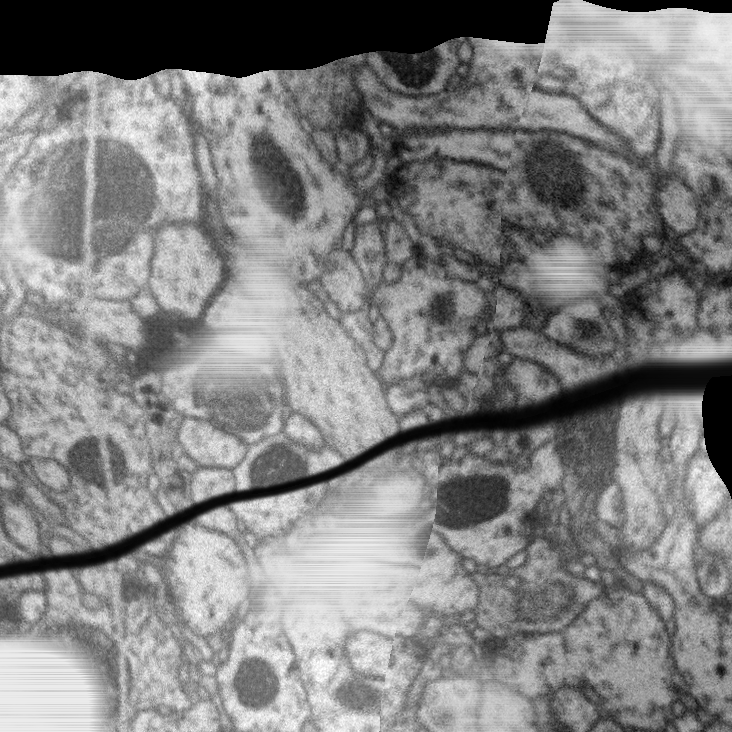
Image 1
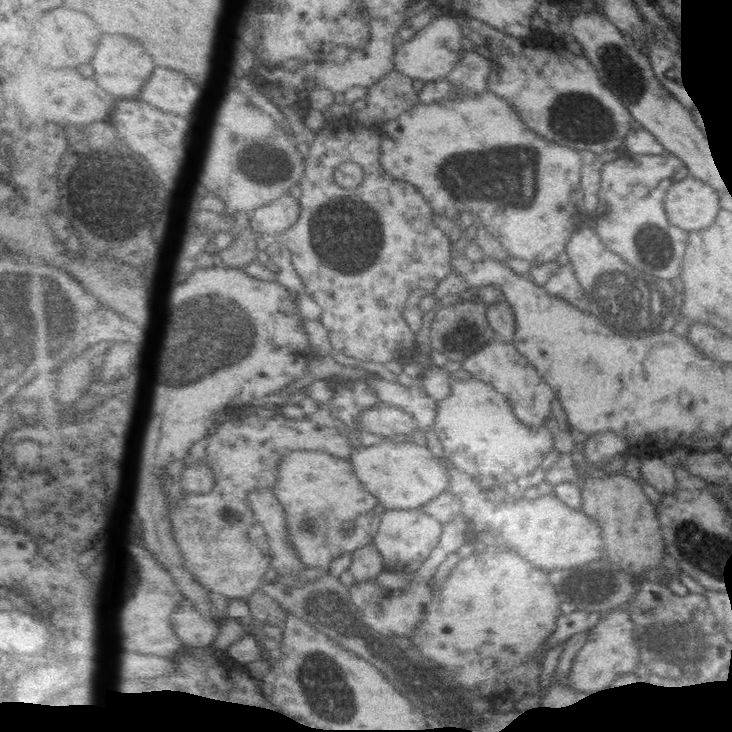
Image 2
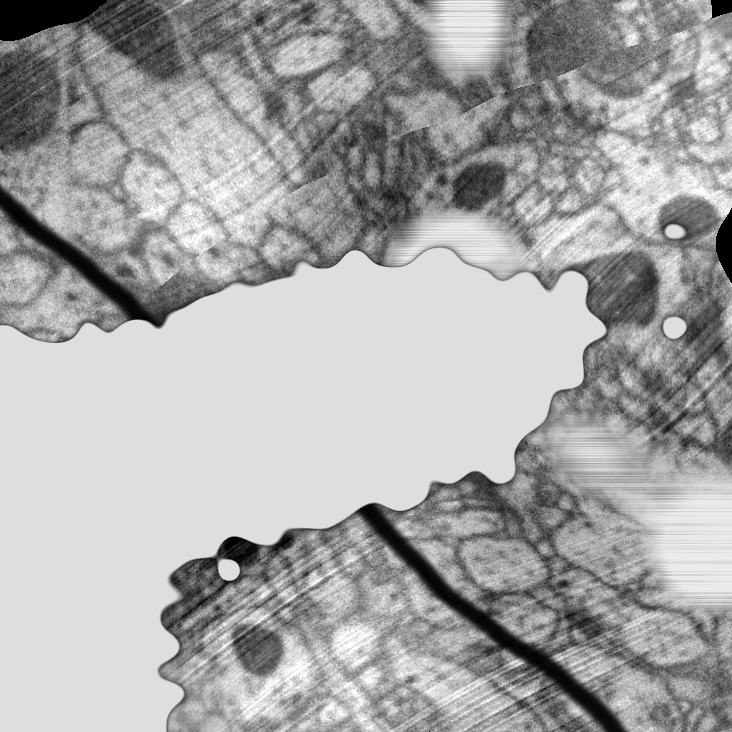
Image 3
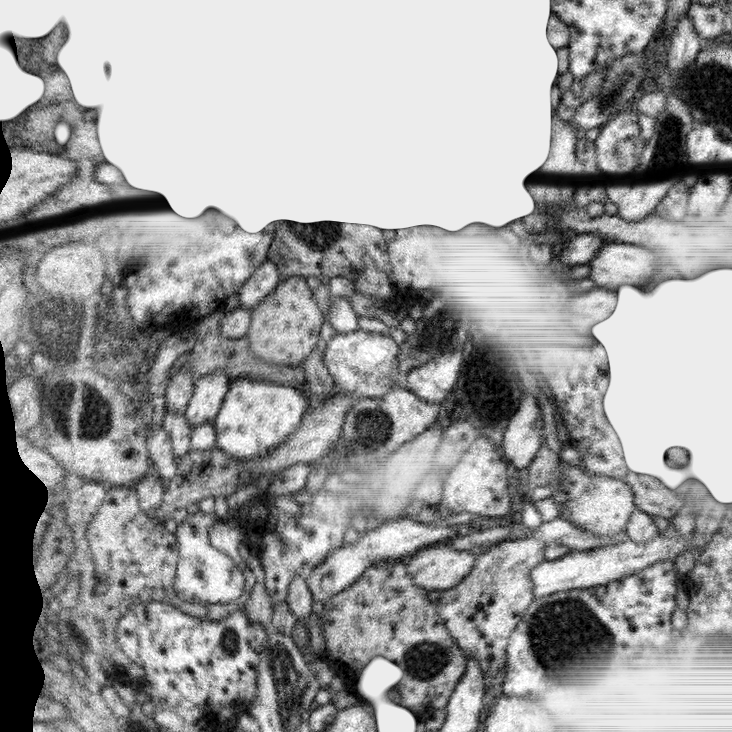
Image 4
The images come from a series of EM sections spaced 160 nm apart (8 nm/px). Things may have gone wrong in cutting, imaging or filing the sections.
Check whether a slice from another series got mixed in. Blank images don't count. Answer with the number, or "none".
4

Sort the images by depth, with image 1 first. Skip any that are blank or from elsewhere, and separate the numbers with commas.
1, 3, 2

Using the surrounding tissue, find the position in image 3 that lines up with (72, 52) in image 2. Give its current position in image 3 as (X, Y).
(100, 165)

